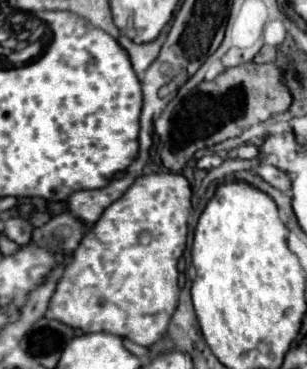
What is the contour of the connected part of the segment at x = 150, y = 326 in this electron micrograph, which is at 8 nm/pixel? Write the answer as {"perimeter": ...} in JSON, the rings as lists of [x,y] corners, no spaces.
{"perimeter":[[[151,173],[151,175],[141,175],[137,177],[137,181],[123,193],[123,197],[115,203],[111,203],[101,219],[91,227],[91,231],[81,239],[79,247],[75,249],[73,257],[69,259],[65,271],[63,271],[63,277],[59,279],[57,283],[57,289],[51,297],[51,303],[49,303],[49,309],[47,309],[47,317],[51,319],[57,319],[57,321],[63,321],[65,325],[69,327],[75,327],[75,329],[81,329],[83,333],[111,333],[111,335],[117,335],[117,337],[125,337],[125,339],[131,339],[133,343],[141,345],[141,347],[151,347],[153,343],[157,343],[163,333],[167,331],[167,325],[169,325],[169,319],[177,307],[177,297],[179,297],[179,287],[177,287],[177,261],[179,257],[183,255],[183,249],[185,249],[185,241],[187,241],[187,217],[189,217],[189,207],[191,207],[191,187],[187,183],[187,179],[183,175],[177,175],[177,173]]]}

